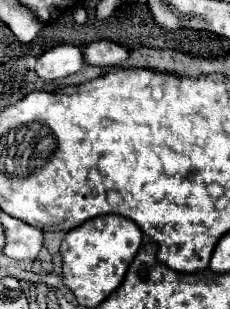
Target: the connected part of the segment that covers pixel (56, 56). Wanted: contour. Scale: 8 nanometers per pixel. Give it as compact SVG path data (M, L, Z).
M60 44L44 52L36 62L36 76L50 82L76 74L84 66L82 50L72 44Z

